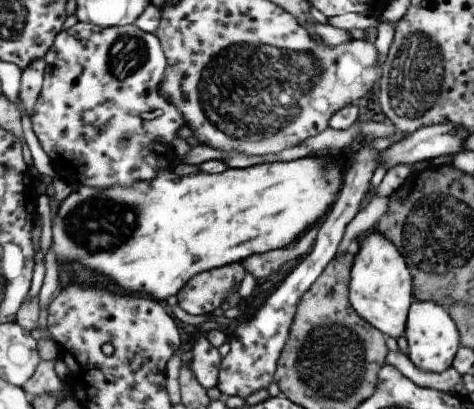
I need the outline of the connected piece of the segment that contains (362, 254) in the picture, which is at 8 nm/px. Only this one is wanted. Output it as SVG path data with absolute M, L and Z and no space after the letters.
M374 231L354 244L354 259L350 268L348 297L351 306L367 324L387 336L399 338L405 332L414 296L412 274L404 256L388 238Z

